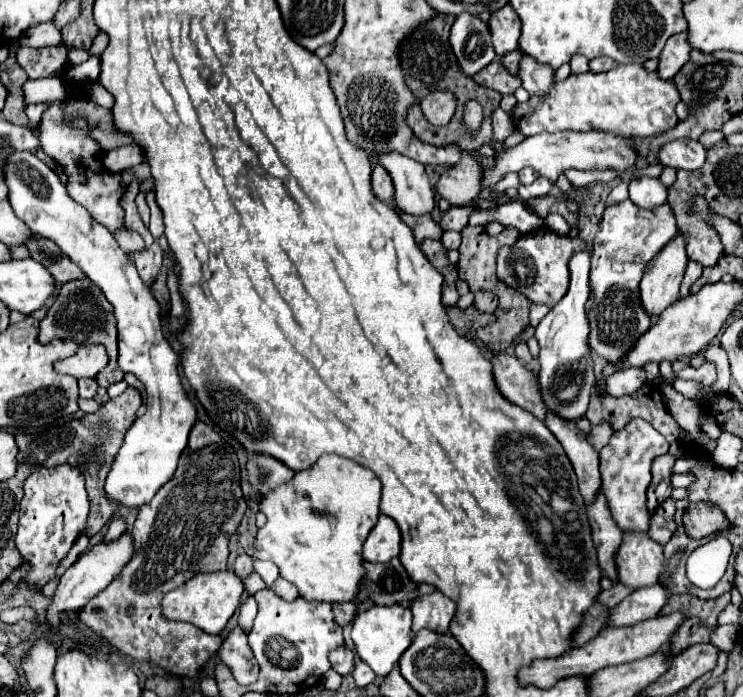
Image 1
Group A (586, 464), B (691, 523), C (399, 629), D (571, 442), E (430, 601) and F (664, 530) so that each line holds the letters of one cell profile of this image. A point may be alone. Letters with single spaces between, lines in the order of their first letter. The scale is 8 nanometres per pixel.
A D
B
C
E
F

